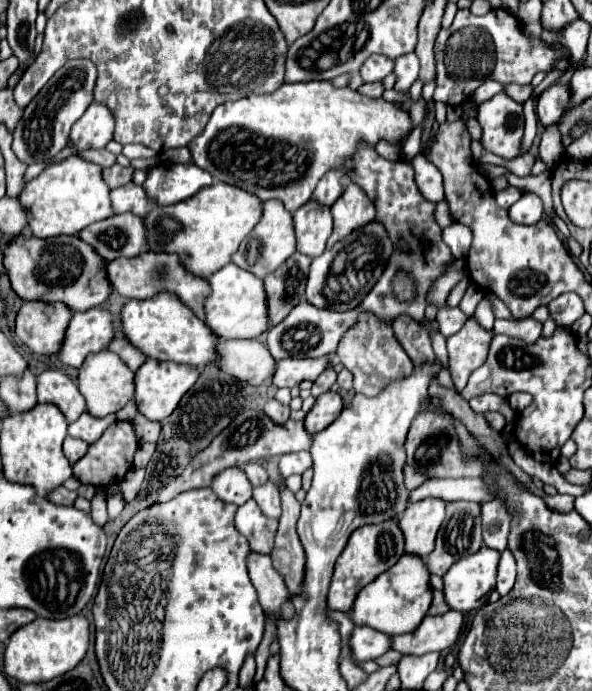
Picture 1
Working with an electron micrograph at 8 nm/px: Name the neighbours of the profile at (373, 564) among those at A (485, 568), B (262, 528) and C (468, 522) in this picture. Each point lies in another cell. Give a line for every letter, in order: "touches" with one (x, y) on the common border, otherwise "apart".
A: apart
B: apart
C: apart

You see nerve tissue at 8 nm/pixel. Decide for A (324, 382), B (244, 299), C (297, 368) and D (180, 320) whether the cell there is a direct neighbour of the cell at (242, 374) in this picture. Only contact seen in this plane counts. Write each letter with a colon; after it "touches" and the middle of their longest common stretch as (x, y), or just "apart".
A: apart
B: touches (240, 338)
C: touches (273, 372)
D: touches (213, 352)

